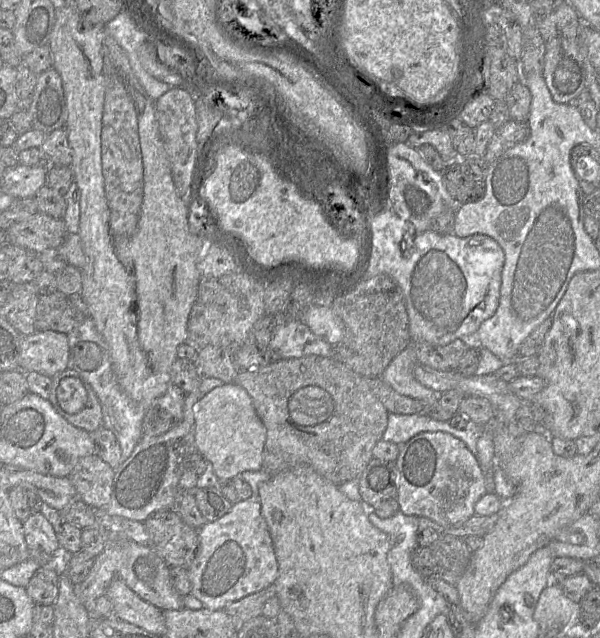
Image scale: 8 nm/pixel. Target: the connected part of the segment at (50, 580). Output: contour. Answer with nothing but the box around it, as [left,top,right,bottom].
[25,565,59,606]

